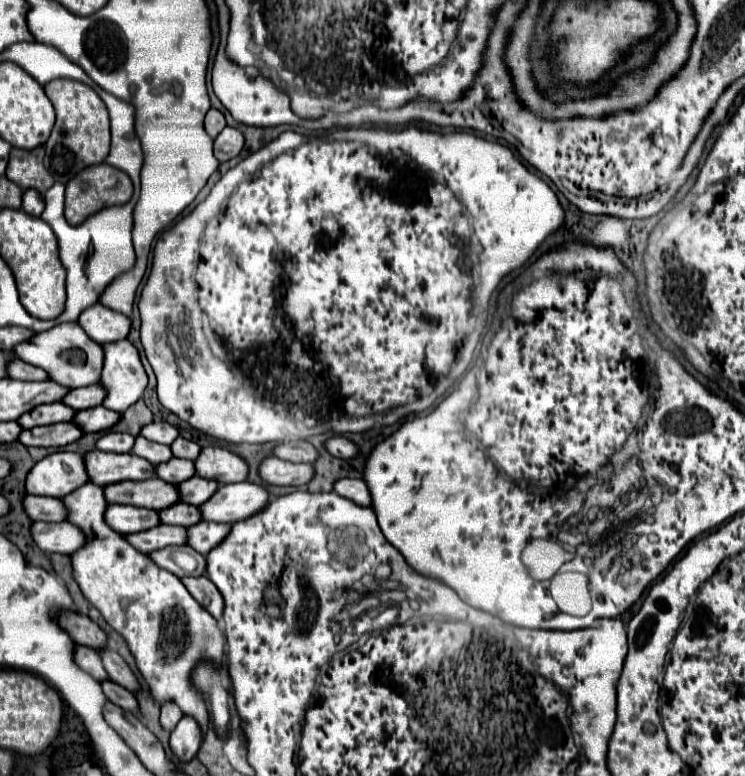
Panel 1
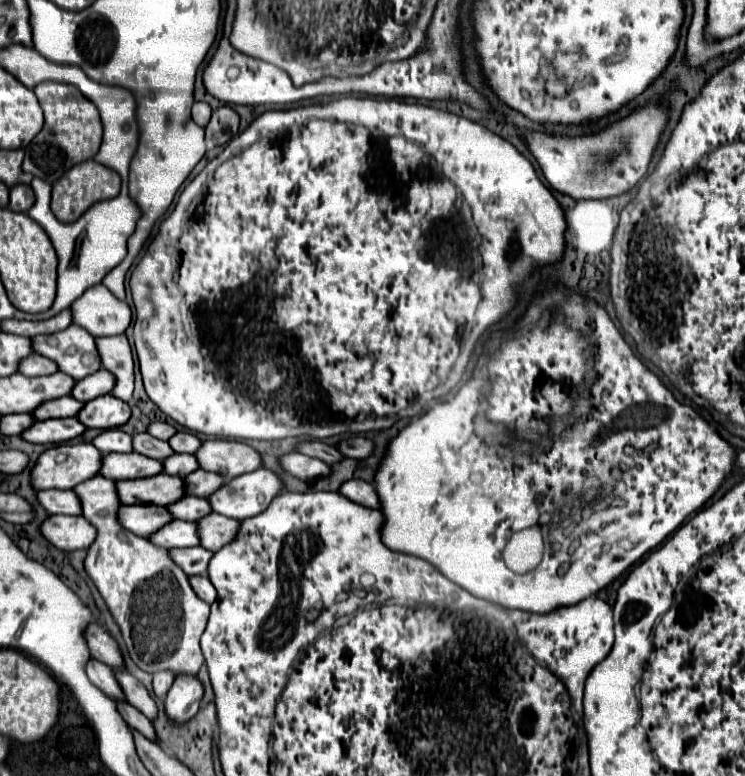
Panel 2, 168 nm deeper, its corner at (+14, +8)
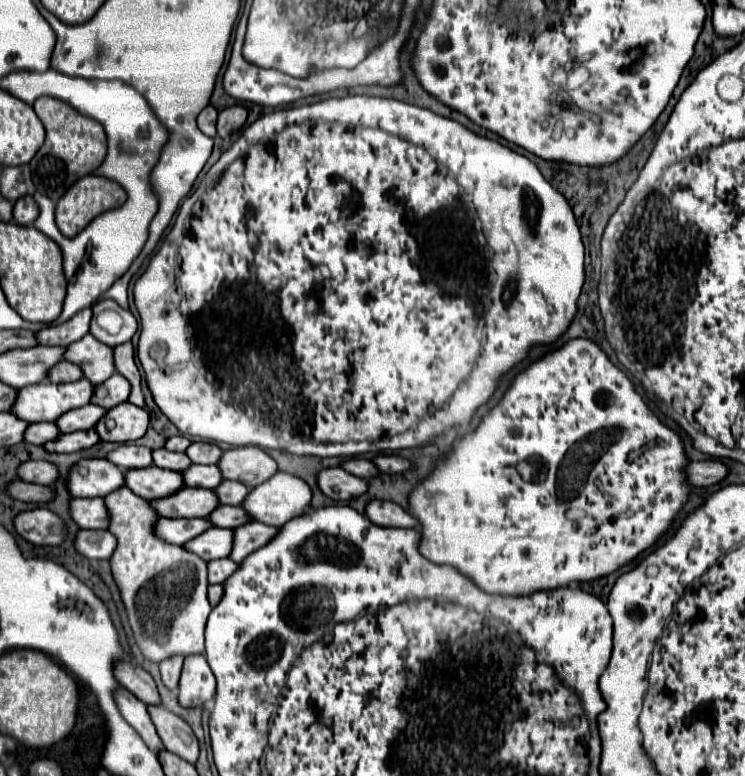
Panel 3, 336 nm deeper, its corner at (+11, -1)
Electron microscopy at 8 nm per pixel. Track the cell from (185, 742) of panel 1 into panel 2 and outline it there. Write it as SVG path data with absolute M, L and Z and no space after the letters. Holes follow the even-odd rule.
M175 678L167 698L165 714L175 724L185 724L199 712L203 698L203 686L197 678Z

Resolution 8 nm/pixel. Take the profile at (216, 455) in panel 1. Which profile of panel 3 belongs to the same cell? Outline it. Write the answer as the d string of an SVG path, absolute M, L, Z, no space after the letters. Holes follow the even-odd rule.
M260 447L228 449L222 455L218 467L220 467L224 479L240 481L248 489L254 489L256 485L264 483L278 471L276 461Z

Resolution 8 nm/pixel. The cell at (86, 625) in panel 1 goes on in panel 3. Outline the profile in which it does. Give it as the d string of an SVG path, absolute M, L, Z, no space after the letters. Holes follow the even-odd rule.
M116 663L116 679L126 687L132 695L136 695L146 705L160 705L160 695L156 689L156 683L150 673L146 673L142 667L134 667L132 663Z

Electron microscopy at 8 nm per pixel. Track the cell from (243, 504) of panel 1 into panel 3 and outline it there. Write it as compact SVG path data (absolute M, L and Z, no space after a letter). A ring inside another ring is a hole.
M278 471L266 483L252 489L242 507L256 521L282 527L290 519L304 515L310 507L310 501L312 489L304 479Z

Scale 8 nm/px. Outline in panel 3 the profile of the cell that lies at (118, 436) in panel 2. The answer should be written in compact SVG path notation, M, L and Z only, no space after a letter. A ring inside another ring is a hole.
M120 445L108 453L108 461L116 463L120 469L144 469L152 465L152 451L142 445Z

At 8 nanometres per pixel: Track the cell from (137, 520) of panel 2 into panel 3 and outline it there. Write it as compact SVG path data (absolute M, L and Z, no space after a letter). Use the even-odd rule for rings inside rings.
M164 517L160 519L160 523L156 523L156 533L168 543L184 545L212 527L214 525L208 519L166 519Z

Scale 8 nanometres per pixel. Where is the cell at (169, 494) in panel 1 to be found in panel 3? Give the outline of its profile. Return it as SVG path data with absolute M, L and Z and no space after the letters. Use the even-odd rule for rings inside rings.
M184 487L178 493L152 501L156 511L162 513L162 517L208 517L220 503L218 495L212 489L192 489Z

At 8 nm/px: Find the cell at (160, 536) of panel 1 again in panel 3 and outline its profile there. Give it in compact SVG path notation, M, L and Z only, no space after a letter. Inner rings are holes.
M212 527L212 531L200 535L200 539L194 539L192 543L184 545L188 551L196 551L202 559L224 559L230 557L232 553L232 541L234 541L234 531L232 529L220 529Z

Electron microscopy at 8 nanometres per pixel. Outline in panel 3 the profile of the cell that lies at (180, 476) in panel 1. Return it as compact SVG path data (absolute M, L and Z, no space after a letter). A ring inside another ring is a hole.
M192 465L182 475L184 475L184 481L188 487L216 489L224 481L224 477L216 465Z

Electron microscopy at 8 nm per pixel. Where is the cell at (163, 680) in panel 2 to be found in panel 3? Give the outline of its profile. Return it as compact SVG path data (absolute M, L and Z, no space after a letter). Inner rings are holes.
M172 655L164 661L160 661L160 673L162 673L162 681L168 689L174 689L178 685L180 679L180 671L182 671L182 655Z

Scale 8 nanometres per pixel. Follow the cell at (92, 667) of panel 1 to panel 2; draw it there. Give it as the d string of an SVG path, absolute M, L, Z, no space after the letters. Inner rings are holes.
M91 658L91 660L87 662L85 670L87 670L89 680L91 680L97 688L101 688L109 698L113 698L113 700L117 700L117 698L125 700L125 696L123 696L123 692L121 692L121 686L117 684L117 680L115 680L115 676L113 676L113 670L111 670L107 664L103 664L103 662Z

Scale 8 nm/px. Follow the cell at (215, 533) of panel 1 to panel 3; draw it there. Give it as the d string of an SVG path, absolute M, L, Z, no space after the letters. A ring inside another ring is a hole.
M258 521L250 523L250 527L234 529L234 547L232 547L230 557L236 563L242 563L246 559L246 555L264 547L264 541L270 541L272 537L276 537L278 531L280 531L280 527L272 527L272 525L258 523Z

